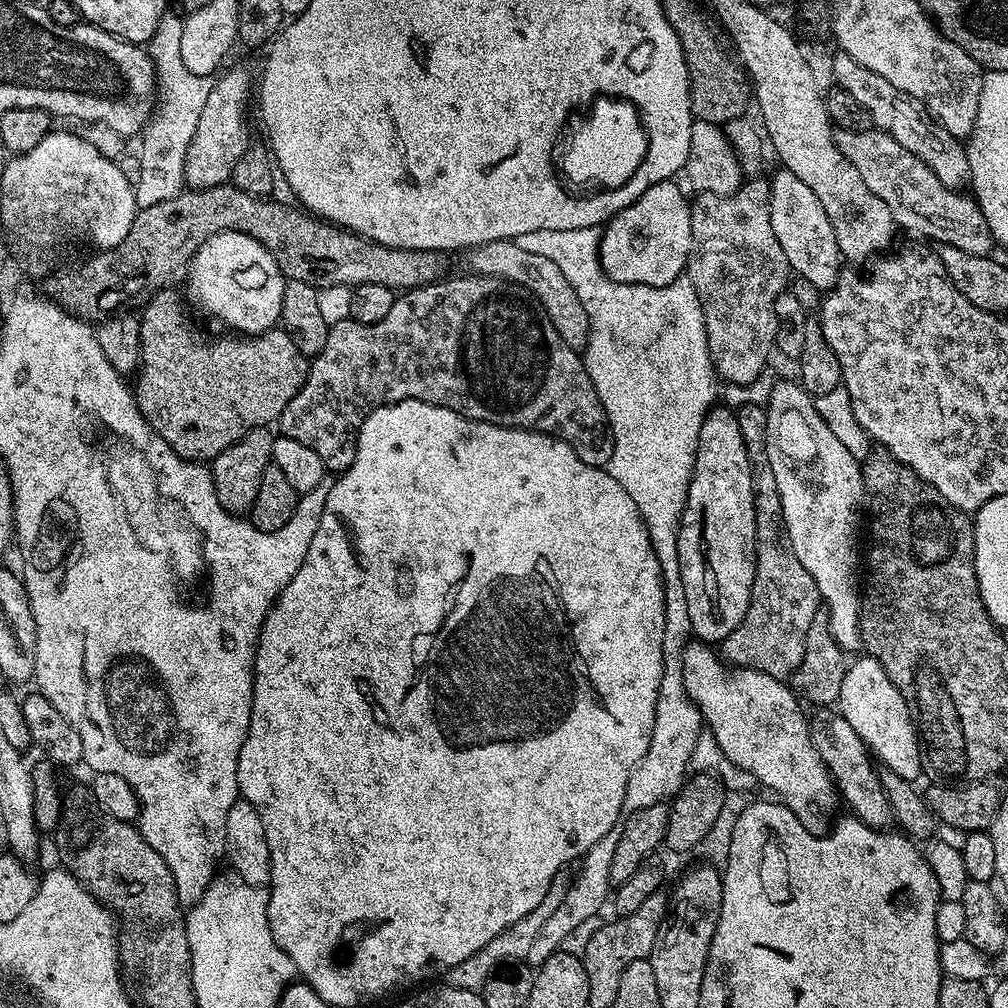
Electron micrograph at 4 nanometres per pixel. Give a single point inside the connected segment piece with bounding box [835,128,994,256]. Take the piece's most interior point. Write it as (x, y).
(920, 202)

